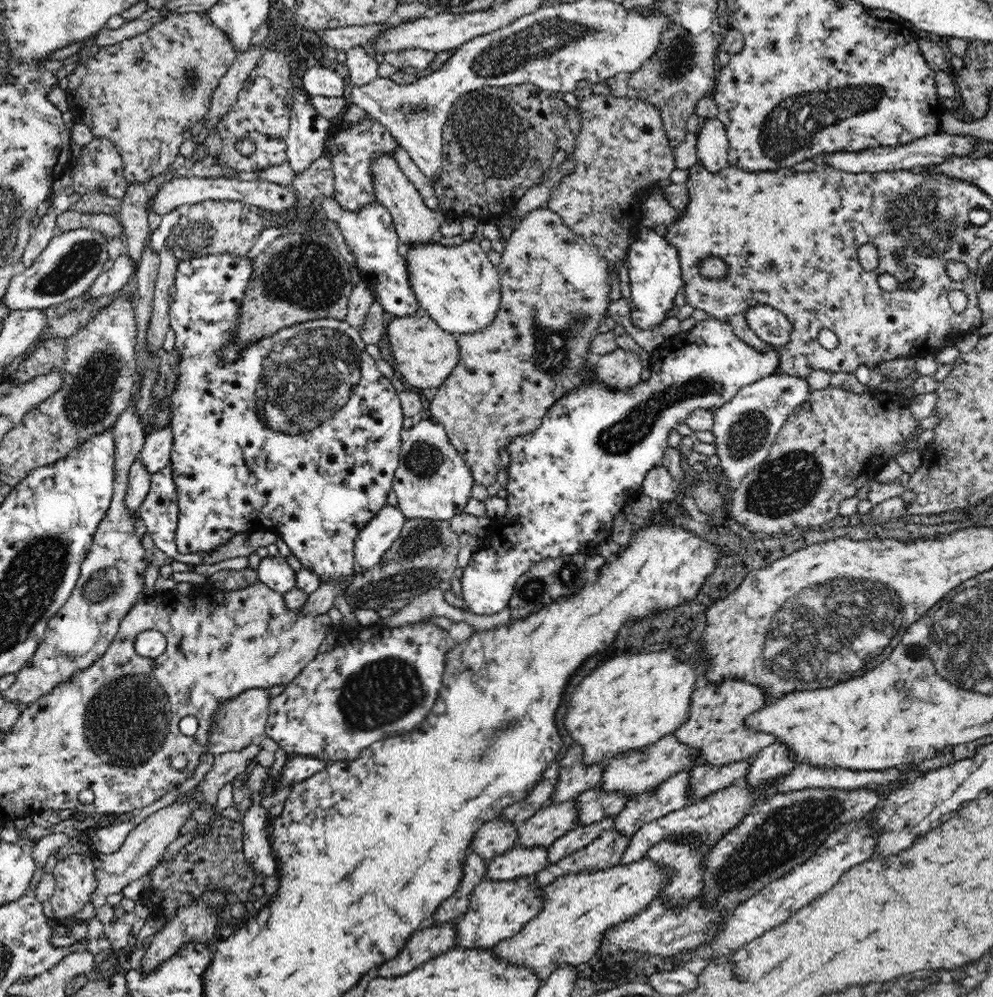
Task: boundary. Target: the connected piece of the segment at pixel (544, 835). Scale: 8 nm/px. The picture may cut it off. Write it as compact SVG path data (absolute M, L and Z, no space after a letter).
M576 800L548 803L534 816L516 826L516 845L520 847L548 847L557 838L574 829L578 818Z

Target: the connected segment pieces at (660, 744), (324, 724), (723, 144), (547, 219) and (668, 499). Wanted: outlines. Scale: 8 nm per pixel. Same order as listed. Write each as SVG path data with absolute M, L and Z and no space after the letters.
M672 733L663 736L651 746L620 753L620 756L605 762L602 770L600 789L606 793L620 793L628 800L634 799L643 792L653 790L676 772L692 768L697 758L697 751L676 741Z
M427 621L392 629L377 624L359 636L348 636L336 648L325 648L283 692L271 698L264 736L274 740L288 759L315 757L330 763L358 760L376 741L406 734L428 716L442 688L447 655L453 647L448 639L448 631Z
M717 116L702 120L696 136L696 155L706 169L718 172L729 166L728 133Z
M539 208L529 212L527 216L522 218L515 224L512 234L505 239L505 244L501 252L501 262L497 266L501 282L501 303L494 320L482 332L463 334L457 336L457 343L460 349L460 356L457 367L447 376L442 386L435 389L435 397L430 401L430 413L436 422L440 423L447 432L450 443L454 445L454 449L458 451L458 455L466 461L466 466L470 468L474 484L482 484L486 488L498 480L498 472L500 471L500 450L509 447L514 437L523 437L534 434L537 428L542 424L542 419L546 413L550 412L550 408L562 400L569 392L579 389L584 382L585 376L592 376L591 366L596 363L594 352L590 350L592 340L599 334L598 328L602 326L609 317L609 309L612 299L610 298L611 290L611 272L610 264L604 256L599 253L599 248L594 244L586 245L585 238L576 234L569 226L563 223L562 217L548 208Z
M655 466L642 481L641 492L650 496L655 503L676 503L679 492L675 480L666 467Z

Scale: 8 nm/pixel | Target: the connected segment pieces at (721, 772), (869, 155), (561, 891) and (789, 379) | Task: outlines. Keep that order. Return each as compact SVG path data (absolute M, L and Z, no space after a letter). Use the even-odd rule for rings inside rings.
M736 761L724 766L695 766L688 774L688 804L698 803L709 794L742 781L749 763Z
M940 132L902 146L879 147L859 152L830 152L828 155L822 155L819 160L827 166L832 166L834 169L854 174L861 172L898 171L904 169L912 171L917 167L930 167L931 165L941 164L951 155L962 157L967 156L973 151L974 144L965 136L950 136L950 134Z
M646 858L634 861L629 865L614 865L591 873L558 877L552 884L542 887L543 894L540 898L542 899L542 908L538 910L538 914L532 920L528 920L520 928L518 934L495 944L490 948L490 951L496 959L506 961L506 963L516 965L516 967L518 965L530 967L538 979L546 980L557 968L577 967L579 964L590 960L596 955L598 946L602 944L602 934L608 928L632 918L634 914L638 914L640 910L648 907L658 897L666 880L668 880L668 871Z
M790 375L765 376L746 385L732 397L730 402L713 413L714 445L718 458L720 476L729 488L736 488L741 480L766 460L770 447L783 427L790 413L802 404L808 396L810 388L806 379Z

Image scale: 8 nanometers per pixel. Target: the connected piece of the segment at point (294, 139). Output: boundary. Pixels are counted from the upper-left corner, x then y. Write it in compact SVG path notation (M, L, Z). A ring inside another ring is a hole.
M298 88L298 92L293 93L290 130L285 144L286 161L293 169L294 179L325 153L324 144L332 126L333 120L314 111L306 89Z

